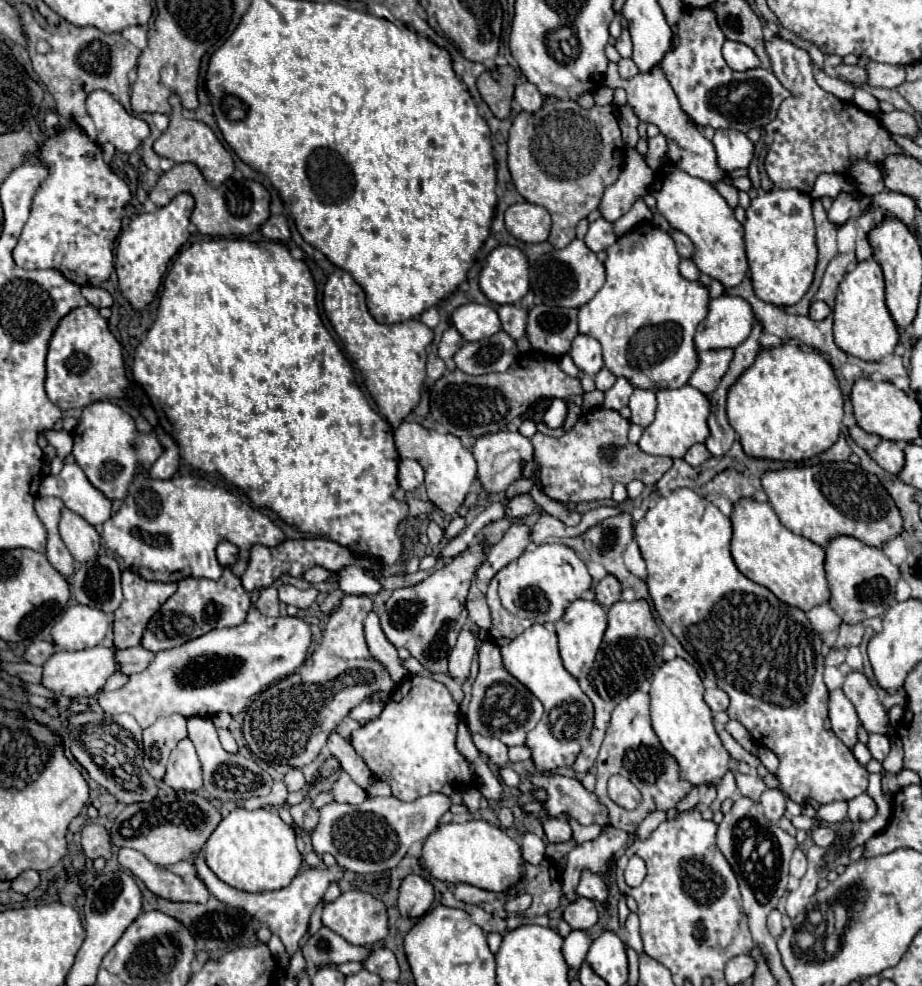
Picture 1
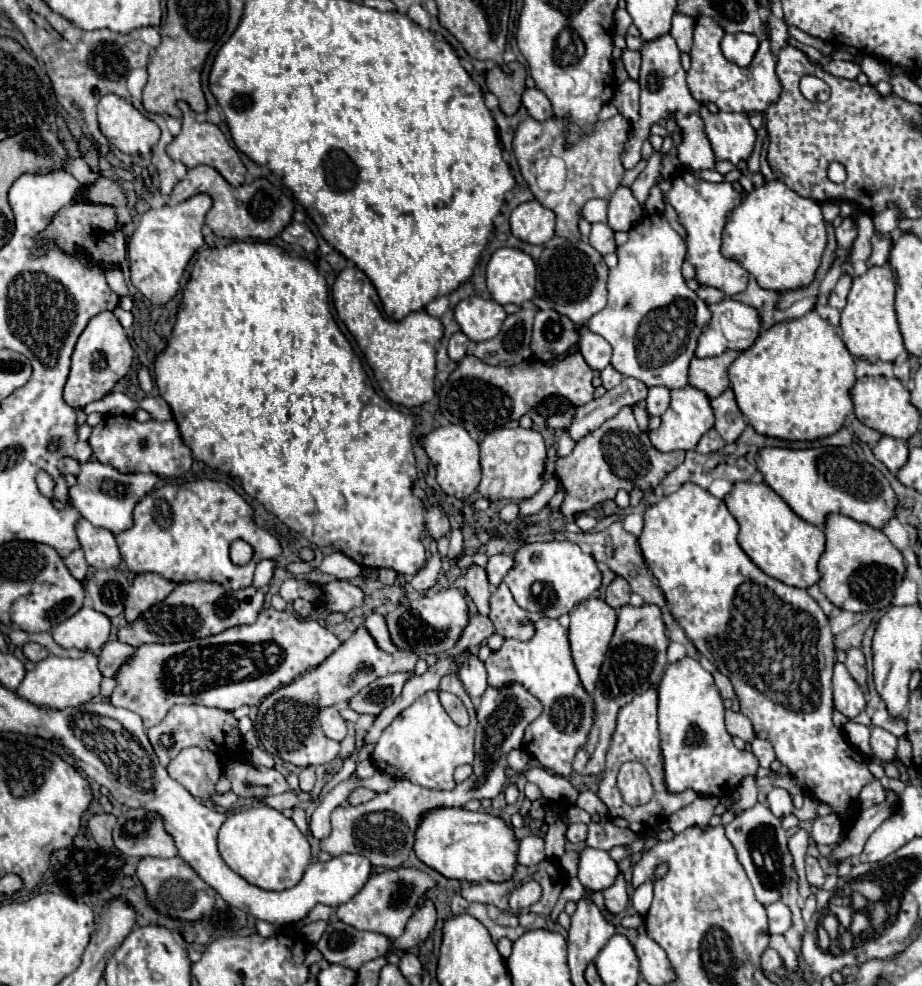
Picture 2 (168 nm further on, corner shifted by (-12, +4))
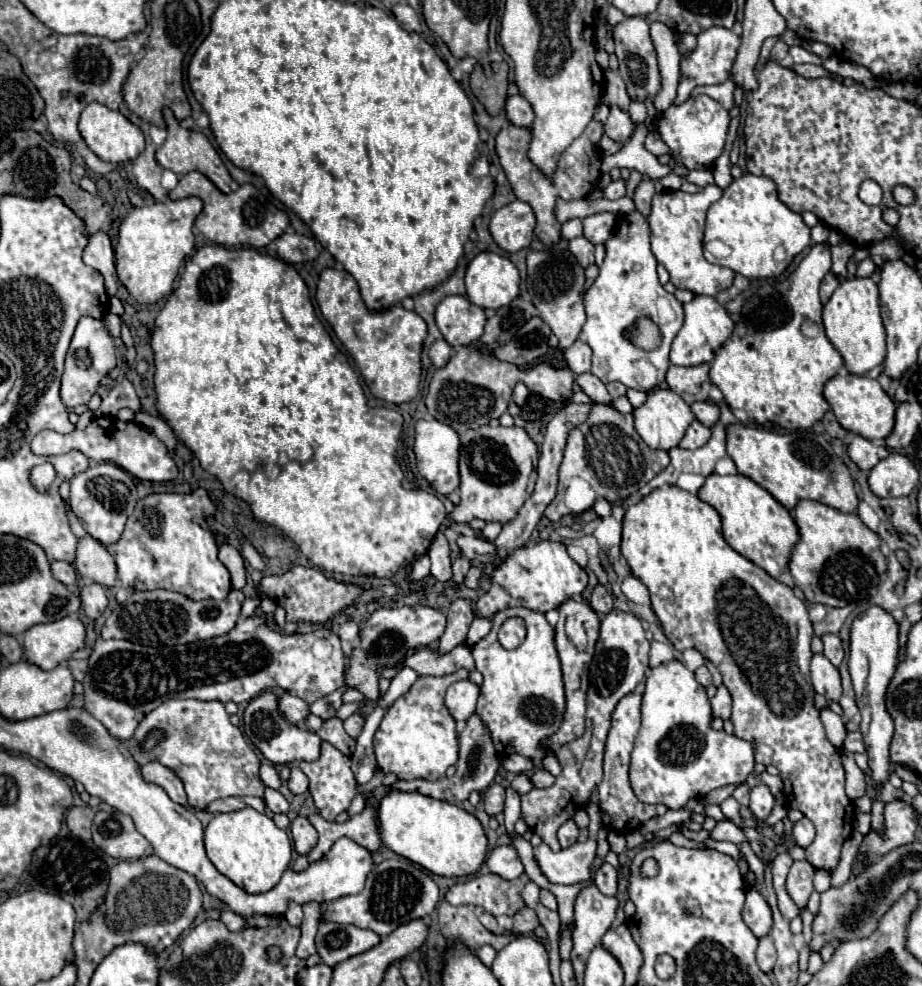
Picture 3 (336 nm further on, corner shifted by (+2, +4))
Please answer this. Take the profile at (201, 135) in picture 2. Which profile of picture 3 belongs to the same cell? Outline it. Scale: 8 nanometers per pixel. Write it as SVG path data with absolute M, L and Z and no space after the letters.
M169 108L163 110L163 116L165 116L165 122L167 122L167 132L169 132L169 136L167 136L167 140L163 142L163 146L157 150L157 162L159 162L163 168L169 168L169 170L173 170L173 172L179 174L179 176L183 176L185 172L197 170L197 172L205 174L221 192L229 194L229 192L231 192L231 188L229 188L231 176L229 176L229 172L227 172L227 168L225 168L221 156L217 154L217 150L211 146L209 138L207 138L203 132L195 132L195 130L185 130L185 128L181 128L181 126L179 126L179 120L173 116L173 112L171 112Z

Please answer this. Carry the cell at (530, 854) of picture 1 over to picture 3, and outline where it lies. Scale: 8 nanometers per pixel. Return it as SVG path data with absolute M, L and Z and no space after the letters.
M511 844L495 846L487 858L487 866L493 874L499 874L505 880L513 880L523 874L523 864Z

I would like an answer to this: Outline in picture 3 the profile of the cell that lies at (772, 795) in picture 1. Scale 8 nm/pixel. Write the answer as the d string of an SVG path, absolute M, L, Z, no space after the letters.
M759 784L751 790L751 802L749 802L749 808L751 812L755 814L757 820L767 820L767 816L771 814L775 806L775 798L771 794L771 790L765 786L765 784Z

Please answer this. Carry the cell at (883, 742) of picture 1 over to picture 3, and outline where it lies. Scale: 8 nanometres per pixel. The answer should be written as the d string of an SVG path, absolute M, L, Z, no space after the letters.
M849 732L847 738L845 738L843 748L845 748L847 752L865 752L865 742L863 742L861 732Z

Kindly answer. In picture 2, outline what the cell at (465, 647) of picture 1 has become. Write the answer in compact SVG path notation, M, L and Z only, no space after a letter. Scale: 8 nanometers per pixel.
M465 652L457 658L457 668L459 668L459 678L465 684L467 694L473 700L479 700L483 692L487 690L487 670L483 662L477 660L477 656L471 656Z

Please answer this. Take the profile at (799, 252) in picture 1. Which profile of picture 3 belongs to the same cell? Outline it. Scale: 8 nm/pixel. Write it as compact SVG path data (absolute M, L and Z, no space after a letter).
M743 174L739 180L733 180L723 190L723 196L707 210L703 244L717 258L713 264L727 266L749 280L777 278L787 270L791 260L811 244L811 230L801 214L789 210L779 200L777 184L771 178Z

